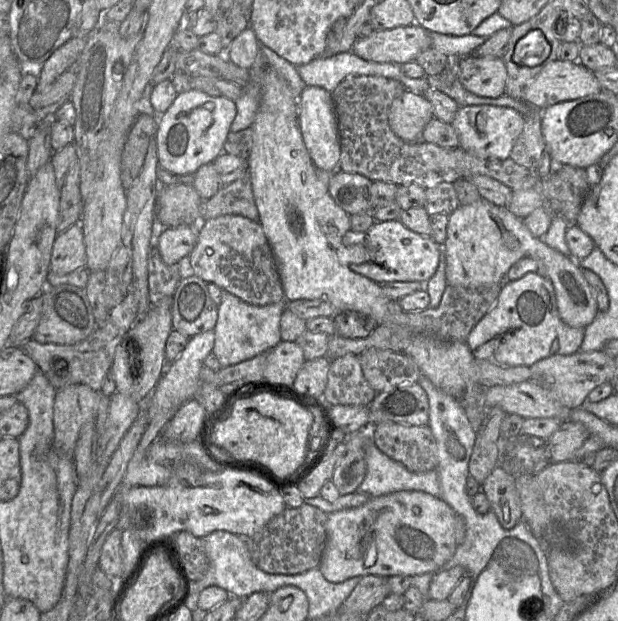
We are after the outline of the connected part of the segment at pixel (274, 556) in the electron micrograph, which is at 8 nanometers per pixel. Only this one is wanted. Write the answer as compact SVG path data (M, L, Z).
M303 503L299 508L288 508L272 518L264 528L246 538L250 557L254 564L268 574L296 575L317 568L326 542L327 514L317 507Z

